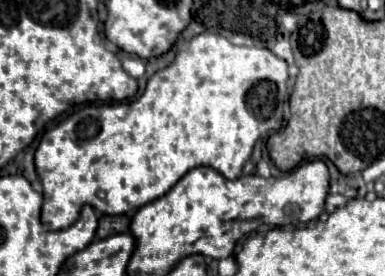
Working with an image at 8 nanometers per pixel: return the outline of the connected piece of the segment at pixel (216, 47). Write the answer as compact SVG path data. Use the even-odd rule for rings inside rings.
M198 34L198 36L194 36L188 42L188 48L178 52L170 66L166 66L166 68L162 68L162 70L158 70L150 76L146 90L140 98L130 100L130 102L118 102L118 104L88 104L88 106L72 112L68 118L64 118L62 122L58 122L56 126L52 126L50 130L46 130L42 134L40 144L36 148L36 154L34 154L34 160L36 160L36 172L38 172L40 182L44 186L44 204L42 204L40 220L42 220L42 226L46 230L68 228L80 216L80 208L84 204L90 204L92 208L96 208L102 214L124 214L124 212L136 210L136 208L160 198L160 196L164 196L188 170L192 170L196 166L210 166L230 180L240 178L242 168L244 168L246 160L250 158L256 140L260 136L264 136L266 132L278 130L282 126L282 100L284 100L282 90L286 90L286 82L288 82L288 64L286 64L286 60L274 56L268 48L236 46L236 44L232 44L233 40L231 39L220 36L220 34Z

